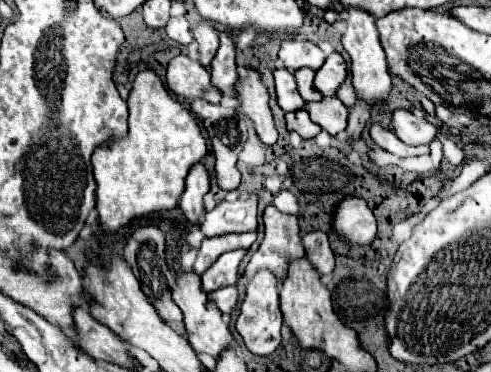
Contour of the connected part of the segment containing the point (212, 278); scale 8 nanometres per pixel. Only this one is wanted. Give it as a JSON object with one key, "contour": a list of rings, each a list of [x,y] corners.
{"contour":[[[234,250],[222,254],[214,266],[210,266],[202,276],[202,290],[212,292],[224,286],[232,286],[238,280],[238,264],[244,258],[246,250]]]}

